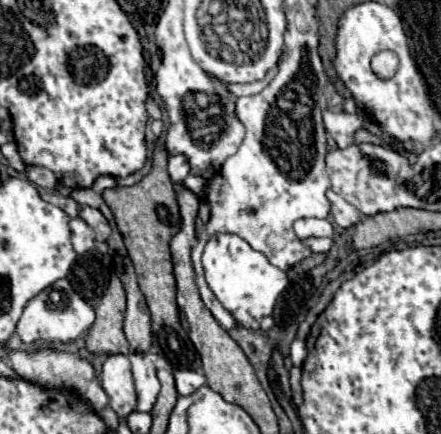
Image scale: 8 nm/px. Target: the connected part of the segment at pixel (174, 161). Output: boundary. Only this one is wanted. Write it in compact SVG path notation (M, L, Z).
M170 156L168 174L174 184L182 184L184 178L190 174L190 164L186 164L186 156Z

